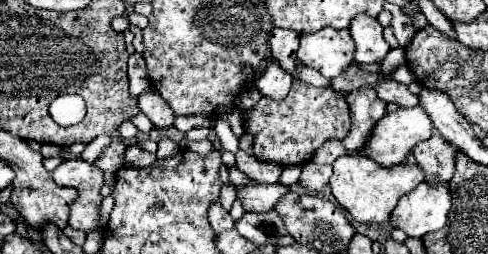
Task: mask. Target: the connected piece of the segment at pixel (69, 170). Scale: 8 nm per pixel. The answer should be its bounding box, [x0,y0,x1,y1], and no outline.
[52,158,104,232]

